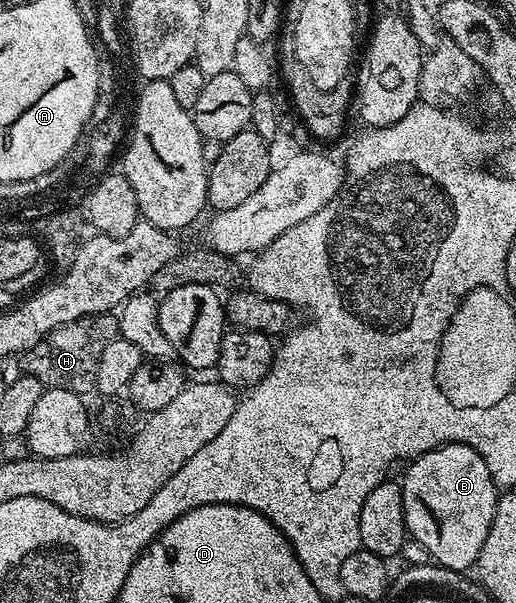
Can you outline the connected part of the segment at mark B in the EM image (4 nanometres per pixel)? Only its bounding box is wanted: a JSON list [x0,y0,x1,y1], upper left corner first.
[402,443,498,573]

